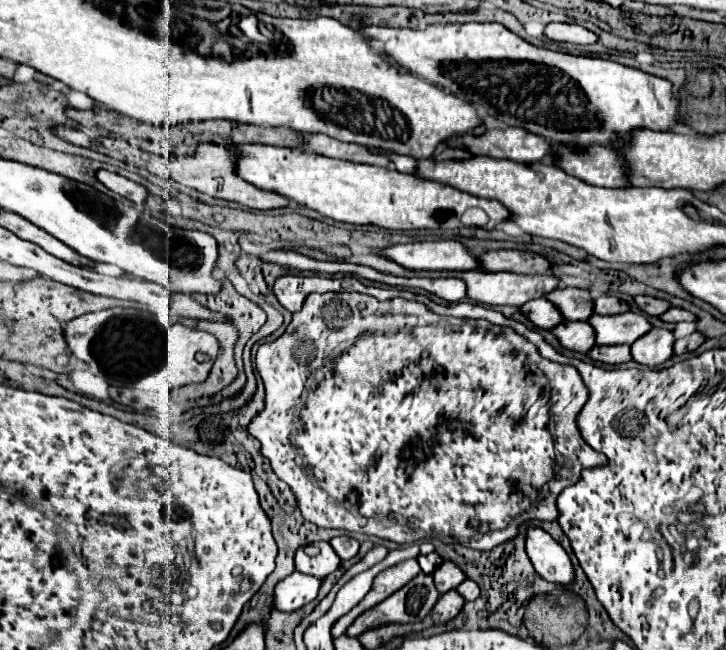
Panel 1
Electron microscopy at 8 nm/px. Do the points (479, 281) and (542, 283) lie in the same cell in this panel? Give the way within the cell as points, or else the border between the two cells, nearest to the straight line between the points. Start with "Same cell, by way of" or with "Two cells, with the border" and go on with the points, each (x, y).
Same cell, by way of (510, 287)

